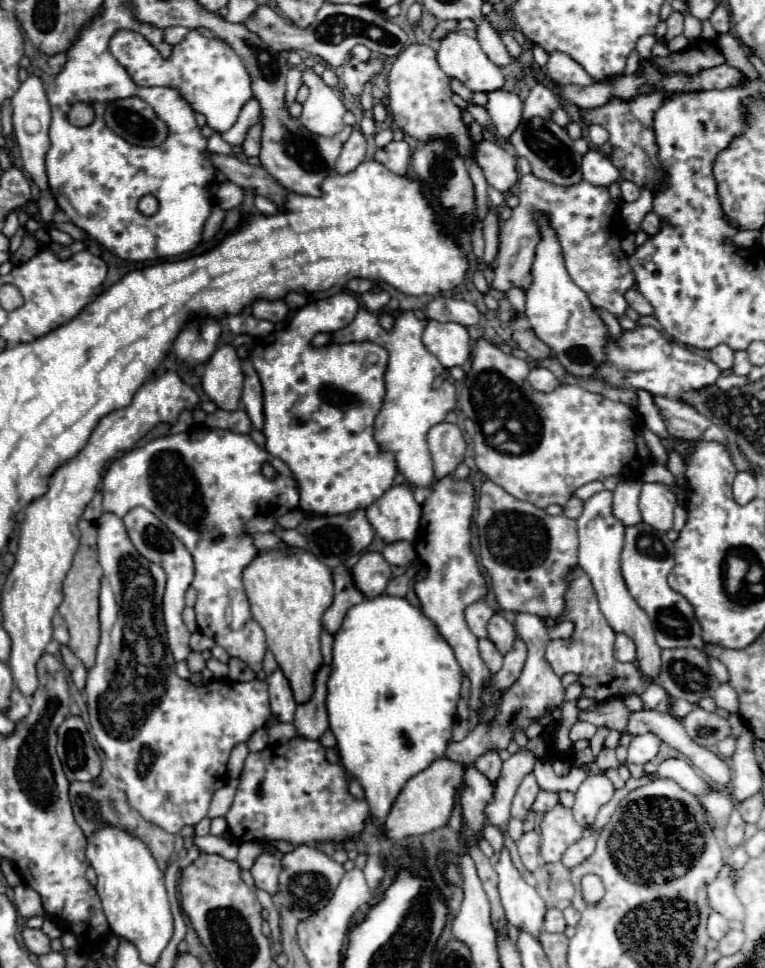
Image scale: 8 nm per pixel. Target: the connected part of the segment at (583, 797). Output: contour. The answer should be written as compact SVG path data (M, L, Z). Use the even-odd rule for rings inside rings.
M588 776L580 784L572 806L576 822L580 822L582 826L594 822L600 806L612 798L614 790L616 790L614 784L606 776Z

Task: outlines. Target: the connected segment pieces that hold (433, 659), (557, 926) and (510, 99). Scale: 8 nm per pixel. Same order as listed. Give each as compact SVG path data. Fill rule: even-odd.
M382 594L348 610L334 636L334 660L328 680L326 708L330 716L330 730L336 736L340 762L362 784L372 822L376 824L380 838L386 838L384 822L402 786L412 776L426 770L434 760L444 756L444 750L452 740L460 686L462 668L456 662L452 648L438 634L436 626L420 612L420 608L412 606L404 598Z
M550 908L544 918L544 930L546 932L564 932L564 928L566 928L566 922L564 922L562 910Z
M494 90L488 94L486 110L502 138L510 138L522 118L522 100L518 94L506 90Z

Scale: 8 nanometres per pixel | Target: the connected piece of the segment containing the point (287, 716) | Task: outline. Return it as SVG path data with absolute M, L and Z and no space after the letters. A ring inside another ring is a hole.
M276 670L274 674L270 674L266 682L270 686L270 708L272 708L274 720L276 722L292 722L294 712L296 712L296 702L294 702L290 684L284 678L282 670Z

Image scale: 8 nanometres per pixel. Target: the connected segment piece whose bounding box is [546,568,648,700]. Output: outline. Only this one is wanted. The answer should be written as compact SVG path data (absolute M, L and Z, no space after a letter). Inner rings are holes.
M580 568L572 570L570 574L570 586L566 592L566 610L558 622L562 620L572 620L576 624L576 630L572 638L552 640L546 646L546 660L550 662L552 670L558 676L564 676L566 672L578 674L582 684L582 696L590 696L596 700L606 700L612 696L618 698L630 692L636 692L636 694L644 692L648 684L640 674L640 670L634 664L624 664L614 658L616 632L608 626L606 618L602 616L590 579ZM612 688L614 688L614 694L612 694Z

